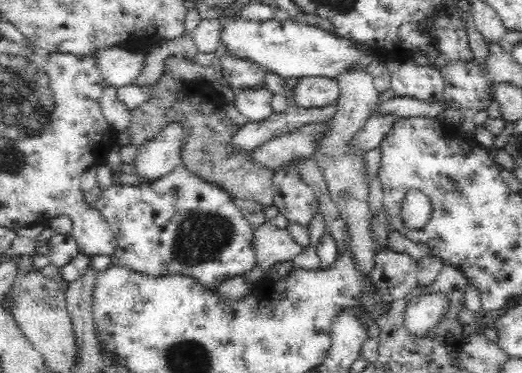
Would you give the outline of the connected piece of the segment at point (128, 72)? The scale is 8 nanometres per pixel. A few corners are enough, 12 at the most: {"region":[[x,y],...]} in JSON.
{"region":[[121,48],[101,50],[93,58],[105,83],[133,84],[145,54]]}

